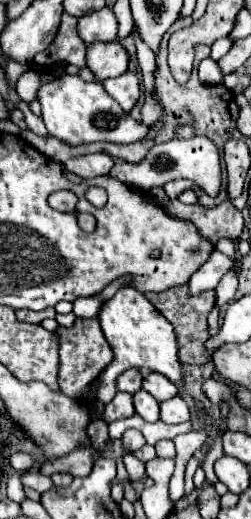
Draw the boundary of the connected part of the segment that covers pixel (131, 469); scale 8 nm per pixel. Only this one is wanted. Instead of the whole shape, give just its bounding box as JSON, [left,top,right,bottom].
[128,459,144,481]

